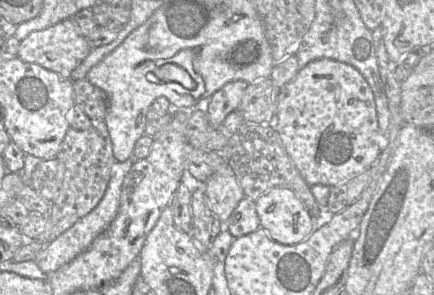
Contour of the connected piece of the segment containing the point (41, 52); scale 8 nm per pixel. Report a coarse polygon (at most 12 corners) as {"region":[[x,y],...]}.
{"region":[[72,19],[30,33],[17,57],[64,78],[91,50]]}

